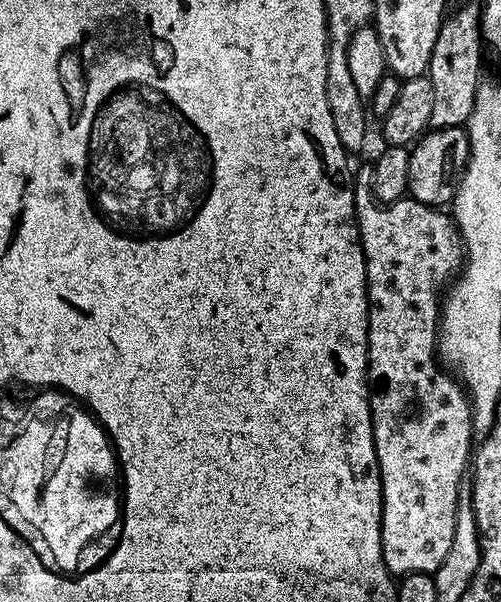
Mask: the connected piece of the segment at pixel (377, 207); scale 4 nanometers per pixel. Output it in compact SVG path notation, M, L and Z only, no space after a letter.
M365 166L358 172L356 169L352 182L353 205L357 211L357 228L361 232L361 245L365 255L365 287L369 298L369 329L367 330L369 370L367 375L371 381L369 409L373 415L373 441L375 442L375 454L381 471L381 549L383 550L383 562L387 566L387 570L397 578L410 576L411 574L423 574L424 572L435 574L443 566L443 562L451 550L451 542L455 538L459 507L457 495L461 492L461 475L464 472L466 475L471 464L471 453L475 448L473 405L470 404L464 387L444 367L439 366L439 353L437 351L442 306L439 292L437 296L437 287L445 283L445 285L448 285L460 273L465 263L465 245L461 239L461 231L453 223L453 217L448 211L412 198L402 198L396 200L393 204L382 204L380 200L377 200L373 193L372 167Z

